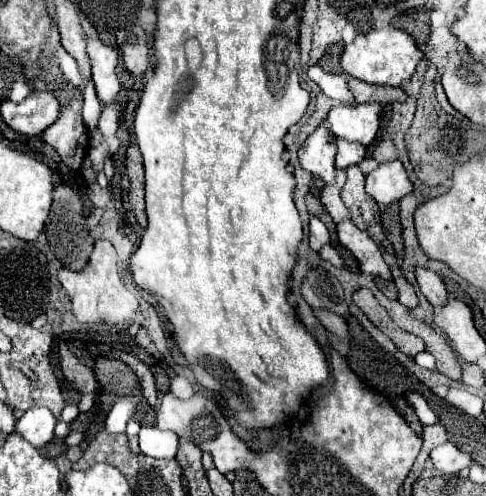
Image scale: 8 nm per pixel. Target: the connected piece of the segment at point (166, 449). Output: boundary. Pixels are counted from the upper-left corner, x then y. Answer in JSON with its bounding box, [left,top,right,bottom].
[140,427,178,459]

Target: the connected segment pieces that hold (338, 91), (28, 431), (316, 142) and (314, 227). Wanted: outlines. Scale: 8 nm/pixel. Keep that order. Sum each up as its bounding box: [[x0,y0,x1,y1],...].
[[308,65,354,103],[16,407,56,447],[298,127,336,185],[310,217,330,251]]

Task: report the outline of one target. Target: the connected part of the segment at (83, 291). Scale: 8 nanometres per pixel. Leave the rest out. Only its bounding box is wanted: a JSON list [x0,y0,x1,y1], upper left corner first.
[58,239,140,323]

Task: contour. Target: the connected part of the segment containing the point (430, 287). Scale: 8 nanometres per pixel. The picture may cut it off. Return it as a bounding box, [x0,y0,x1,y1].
[416,267,448,307]

